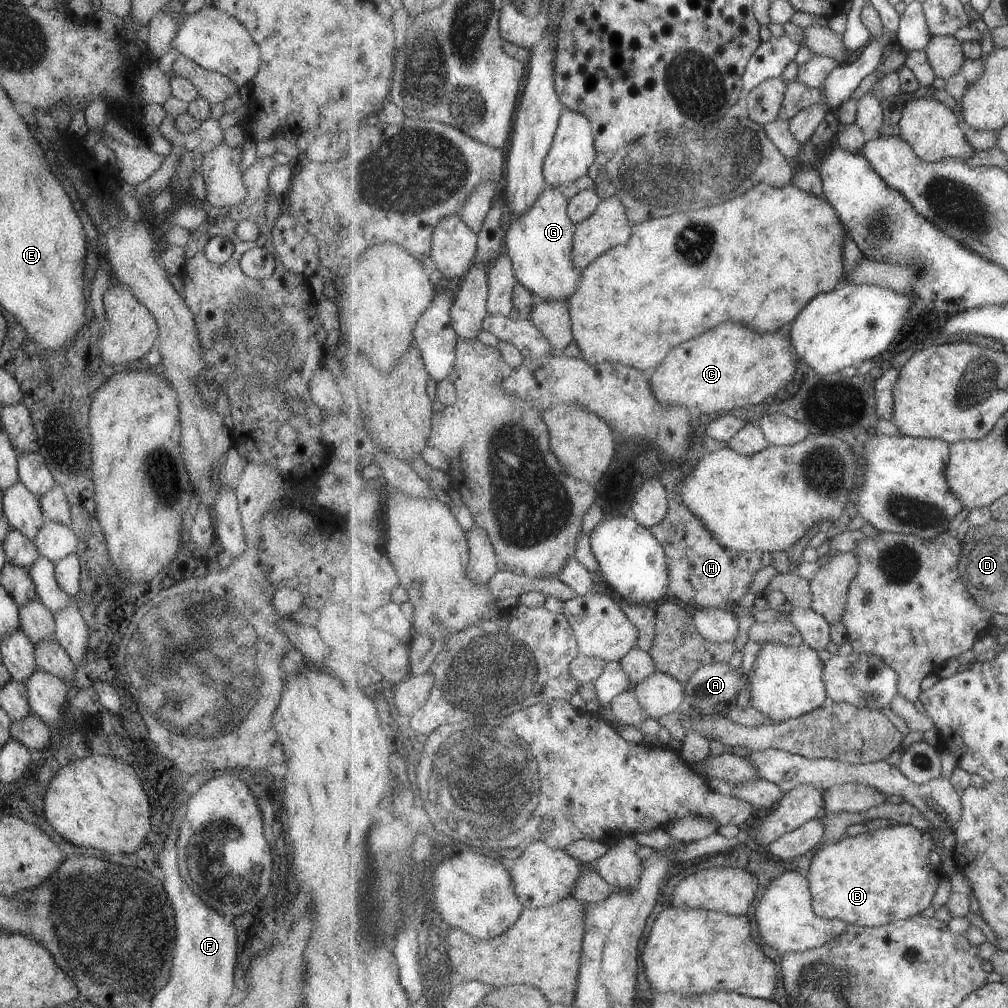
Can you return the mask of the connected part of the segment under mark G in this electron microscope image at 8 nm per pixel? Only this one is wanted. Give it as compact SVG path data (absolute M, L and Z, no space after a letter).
M548 187L529 212L526 212L522 217L514 215L510 217L509 213L507 218L506 250L512 258L518 282L545 301L565 301L568 303L569 299L578 291L578 284L582 282L584 275L584 269L574 263L572 252L577 224L571 220L568 212L569 202L570 199L565 198L561 189Z

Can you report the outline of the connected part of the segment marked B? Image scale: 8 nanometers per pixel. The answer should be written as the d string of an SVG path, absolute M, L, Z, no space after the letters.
M895 824L887 828L867 830L854 837L823 847L809 864L806 872L810 880L814 911L828 919L839 919L850 925L880 927L910 919L927 910L937 894L941 873L941 852L934 834L913 825Z

